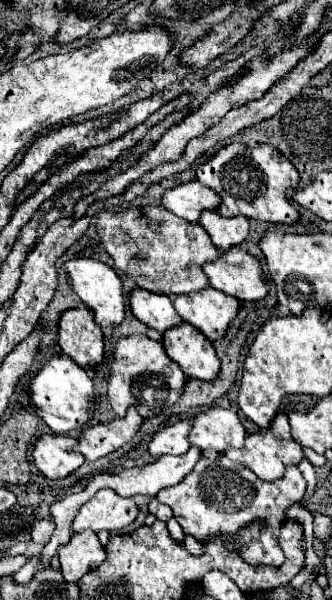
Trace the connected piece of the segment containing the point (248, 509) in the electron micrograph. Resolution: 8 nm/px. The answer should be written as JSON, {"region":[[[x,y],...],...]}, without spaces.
{"region":[[[220,454],[214,460],[200,458],[194,470],[182,482],[178,482],[178,486],[160,490],[156,498],[174,510],[174,518],[178,520],[182,530],[196,540],[222,540],[230,550],[236,550],[250,564],[282,564],[284,554],[274,536],[260,536],[260,540],[244,544],[236,544],[232,540],[239,535],[242,526],[256,518],[264,518],[270,530],[278,530],[278,526],[282,526],[284,522],[284,510],[300,502],[304,492],[306,480],[296,466],[288,466],[286,476],[282,476],[280,480],[264,482],[246,466],[230,462],[224,454]]]}

